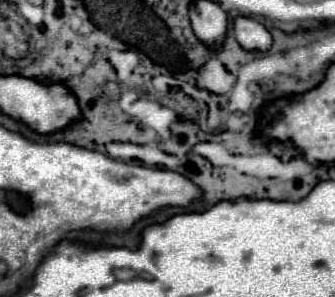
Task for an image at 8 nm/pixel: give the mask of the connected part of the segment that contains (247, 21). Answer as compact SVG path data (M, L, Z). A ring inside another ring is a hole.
M246 16L236 18L236 22L234 22L234 34L236 34L238 44L244 50L266 52L272 46L270 32L264 28L264 24L256 22L254 18L246 18Z

